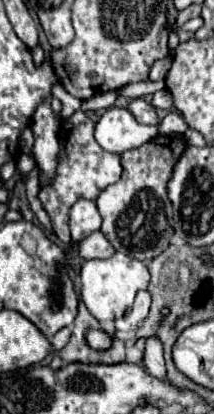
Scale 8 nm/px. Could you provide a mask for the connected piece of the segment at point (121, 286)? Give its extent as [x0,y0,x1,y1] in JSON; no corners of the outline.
[81,253,149,321]

